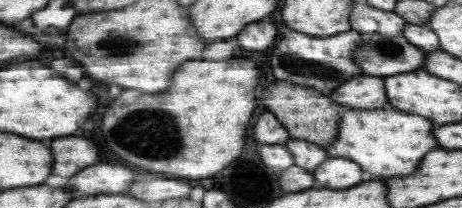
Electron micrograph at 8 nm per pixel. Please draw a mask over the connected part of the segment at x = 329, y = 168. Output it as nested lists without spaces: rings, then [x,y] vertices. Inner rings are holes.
[[[329,158],[317,168],[317,172],[313,172],[315,188],[333,188],[333,190],[351,188],[367,180],[365,176],[369,174],[365,174],[357,164],[341,158]]]

